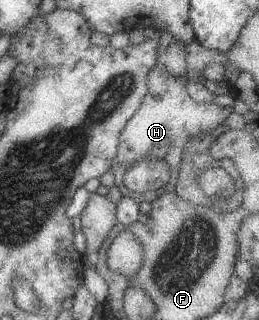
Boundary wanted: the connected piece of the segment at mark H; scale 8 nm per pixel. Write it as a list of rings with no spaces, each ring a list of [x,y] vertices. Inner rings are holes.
[[[157,62],[153,68],[150,68],[147,77],[147,94],[121,131],[116,155],[111,161],[110,171],[114,175],[114,185],[122,197],[130,198],[137,204],[152,203],[160,194],[174,190],[181,153],[187,140],[217,128],[233,112],[232,106],[222,107],[214,103],[195,102],[188,96],[185,84],[186,82],[169,76],[161,63]],[[143,159],[165,161],[171,178],[156,191],[134,193],[123,186],[123,175],[132,164]]]

